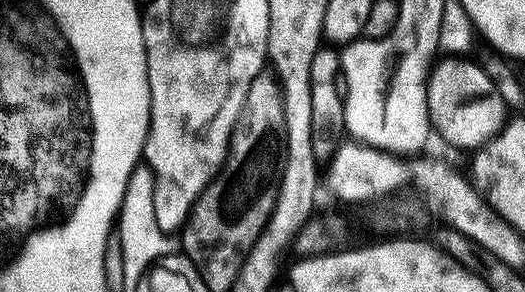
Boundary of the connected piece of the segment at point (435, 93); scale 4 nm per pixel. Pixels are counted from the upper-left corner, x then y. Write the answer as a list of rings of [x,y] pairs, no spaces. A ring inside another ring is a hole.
[[[446,55],[441,58],[443,61],[433,66],[431,68],[427,78],[426,78],[426,102],[428,103],[428,115],[430,116],[430,124],[432,126],[433,132],[435,134],[438,133],[440,136],[443,137],[444,140],[447,141],[450,145],[455,145],[458,149],[467,149],[467,151],[473,151],[475,149],[481,149],[482,145],[486,141],[490,141],[494,138],[495,135],[502,130],[502,126],[506,124],[508,120],[508,110],[506,108],[505,103],[503,103],[500,99],[500,95],[497,94],[497,87],[494,86],[492,79],[485,73],[483,66],[479,64],[477,61],[466,61],[470,59],[463,59],[461,56],[458,55]]]

